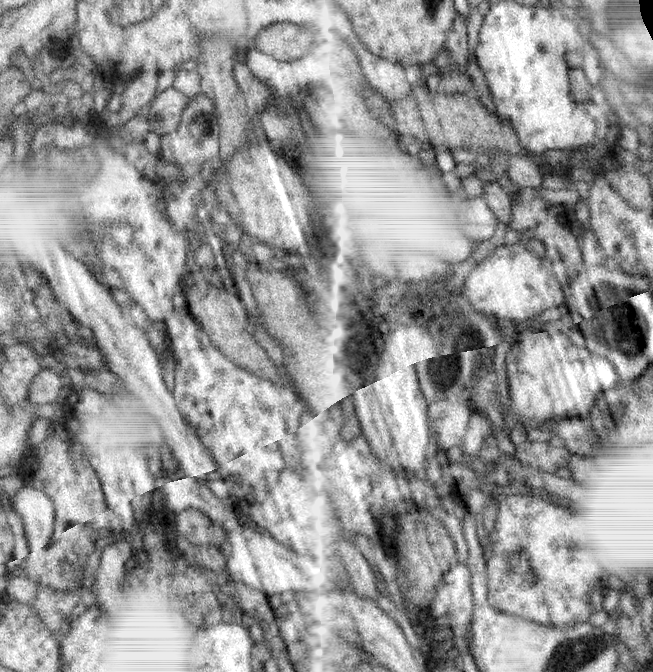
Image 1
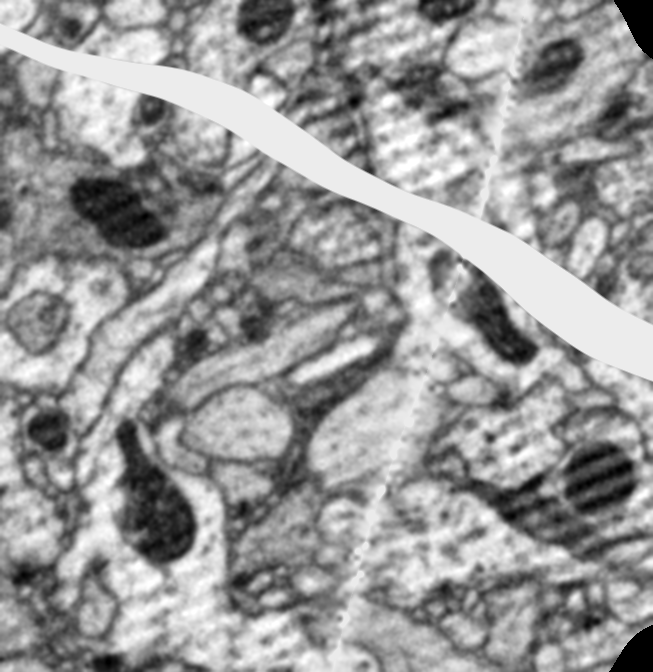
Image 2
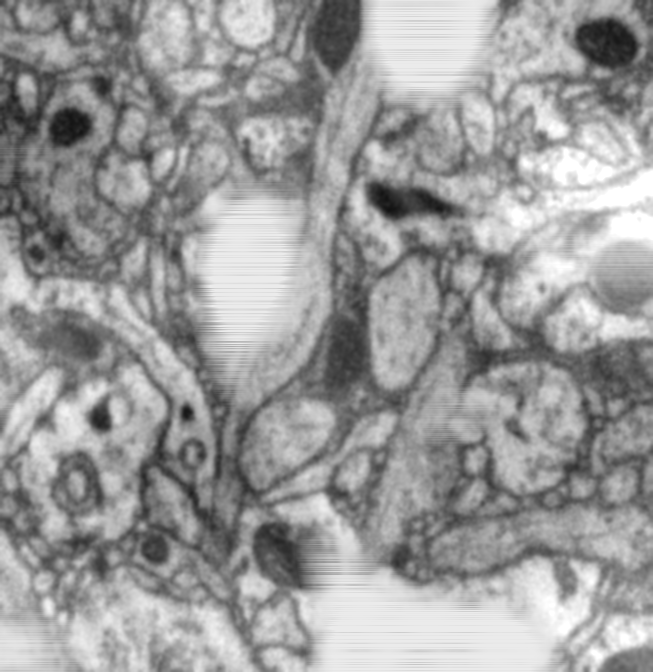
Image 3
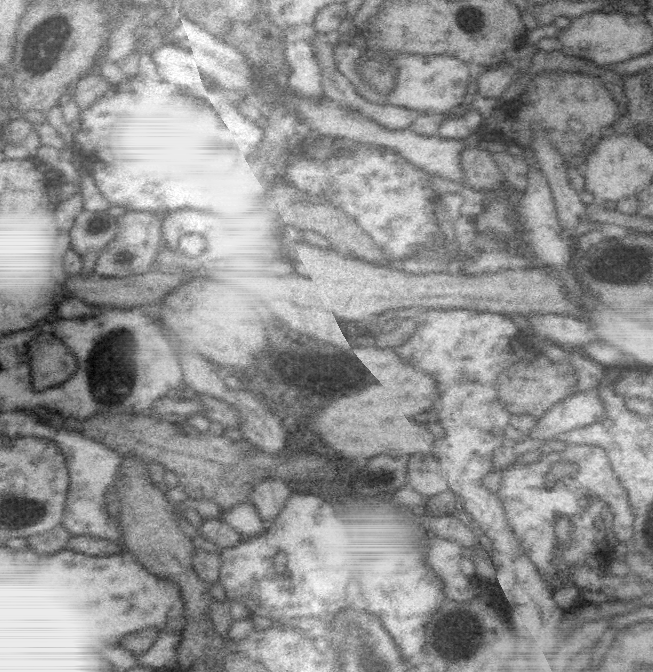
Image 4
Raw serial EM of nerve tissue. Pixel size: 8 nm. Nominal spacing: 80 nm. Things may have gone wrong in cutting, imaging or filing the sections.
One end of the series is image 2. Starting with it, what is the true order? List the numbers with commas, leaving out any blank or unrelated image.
2, 3, 4, 1

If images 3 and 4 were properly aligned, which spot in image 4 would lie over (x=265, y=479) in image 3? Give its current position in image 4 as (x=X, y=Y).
(x=183, y=323)

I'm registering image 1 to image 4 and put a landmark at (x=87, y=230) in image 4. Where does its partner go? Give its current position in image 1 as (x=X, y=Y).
(x=165, y=101)

